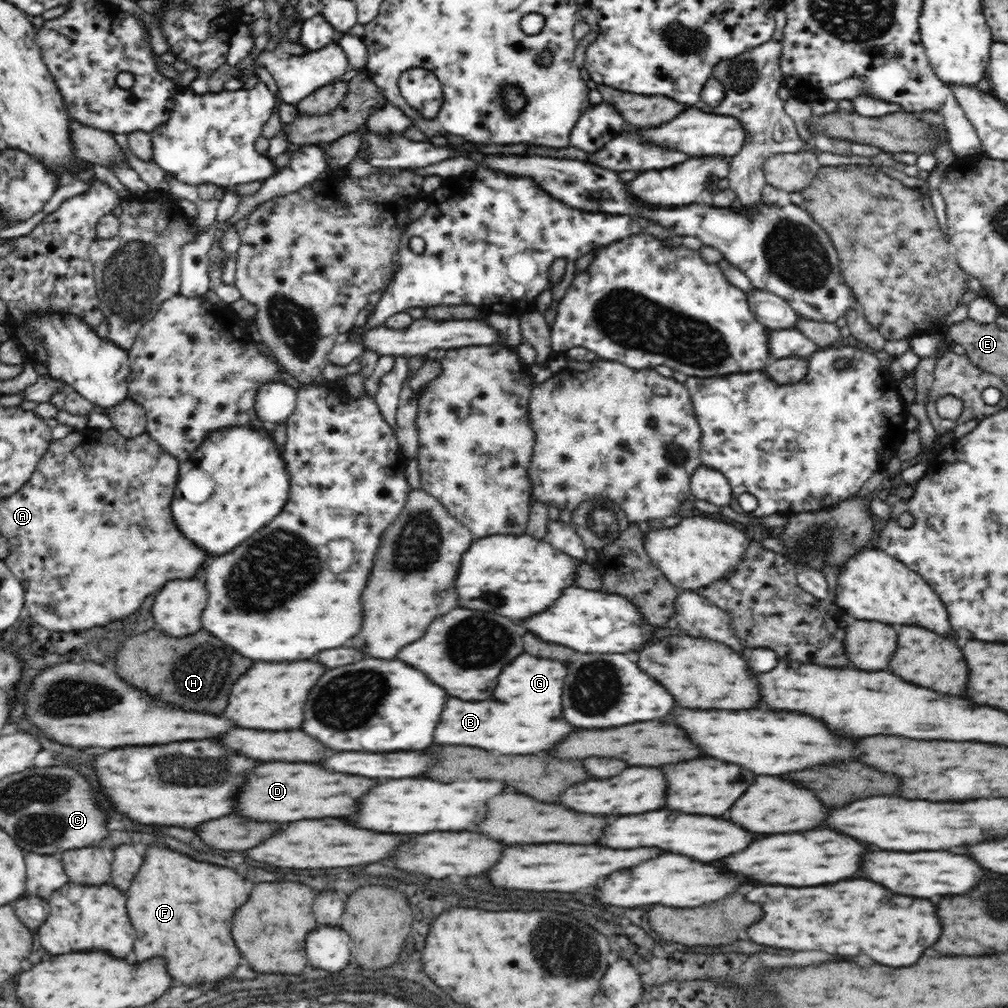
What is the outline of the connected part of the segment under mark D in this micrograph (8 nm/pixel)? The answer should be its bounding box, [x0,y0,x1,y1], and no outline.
[240,762,378,822]

